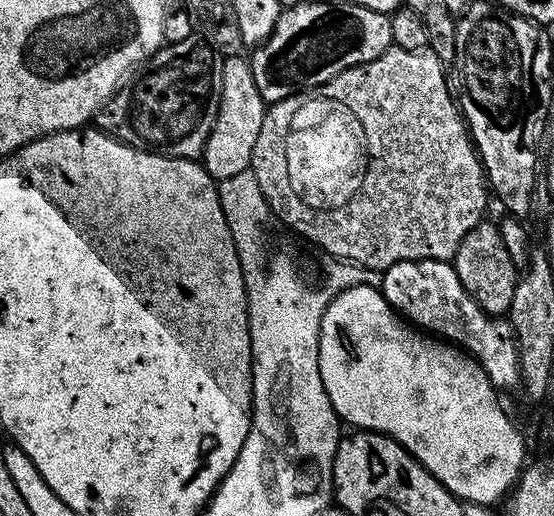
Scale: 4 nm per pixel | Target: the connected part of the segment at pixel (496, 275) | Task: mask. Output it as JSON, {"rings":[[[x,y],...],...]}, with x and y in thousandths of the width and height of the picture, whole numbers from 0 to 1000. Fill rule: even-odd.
{"rings":[[[872,422],[859,438],[852,438],[852,446],[838,453],[816,510],[838,562],[848,566],[848,576],[883,612],[906,616],[919,607],[939,521],[928,514],[924,498],[917,494],[917,483],[910,477],[910,461],[903,453],[897,432],[883,434],[883,424]]]}

